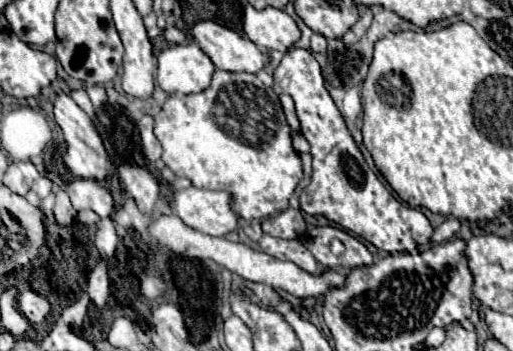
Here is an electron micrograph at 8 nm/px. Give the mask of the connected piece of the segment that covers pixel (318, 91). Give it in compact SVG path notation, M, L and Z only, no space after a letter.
M290 49L278 69L274 71L274 87L278 95L286 93L296 103L296 113L302 125L302 135L310 141L312 149L312 181L300 195L300 209L310 215L324 215L342 229L370 241L388 253L412 253L430 243L432 225L422 211L400 203L374 175L358 151L348 127L324 87L324 77L318 61L306 49Z

